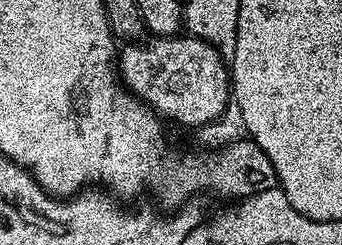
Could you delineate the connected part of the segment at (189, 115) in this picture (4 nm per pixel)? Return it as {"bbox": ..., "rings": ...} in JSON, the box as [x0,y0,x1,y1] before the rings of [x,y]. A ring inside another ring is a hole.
{"bbox":[119,35,231,127],"rings":[[[178,35],[176,37],[158,37],[156,39],[150,40],[150,45],[141,45],[145,43],[129,43],[124,46],[125,49],[120,50],[119,53],[119,73],[123,78],[123,84],[130,93],[133,94],[137,100],[143,102],[144,105],[148,105],[154,113],[160,115],[162,118],[168,119],[170,117],[173,121],[178,121],[181,125],[195,125],[195,127],[202,127],[207,124],[211,124],[215,120],[224,115],[224,111],[231,104],[231,73],[227,68],[226,58],[222,57],[220,53],[217,52],[215,46],[209,44],[206,41],[201,40],[198,37],[192,35]]]}

